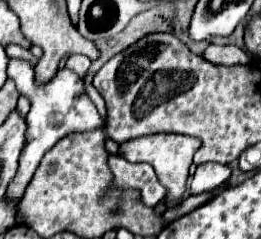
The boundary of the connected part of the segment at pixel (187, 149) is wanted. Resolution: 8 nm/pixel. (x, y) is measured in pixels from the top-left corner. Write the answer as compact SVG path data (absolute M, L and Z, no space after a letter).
M148 134L146 138L132 138L132 142L124 142L120 144L120 154L128 160L128 162L148 162L154 166L156 176L160 178L162 186L166 188L166 198L160 206L154 206L152 210L156 214L162 214L166 210L166 206L170 206L172 202L178 202L186 190L186 180L188 180L188 168L192 164L192 156L194 152L200 148L200 140L186 136L186 134Z

